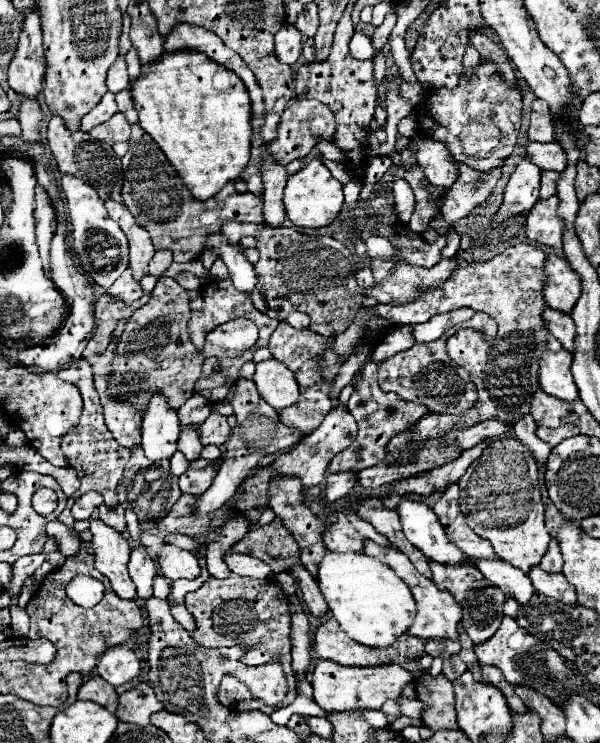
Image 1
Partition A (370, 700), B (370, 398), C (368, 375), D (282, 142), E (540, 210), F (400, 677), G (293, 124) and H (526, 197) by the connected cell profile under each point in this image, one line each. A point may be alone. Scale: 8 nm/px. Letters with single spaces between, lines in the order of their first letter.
A F
B C
D G
E
H

